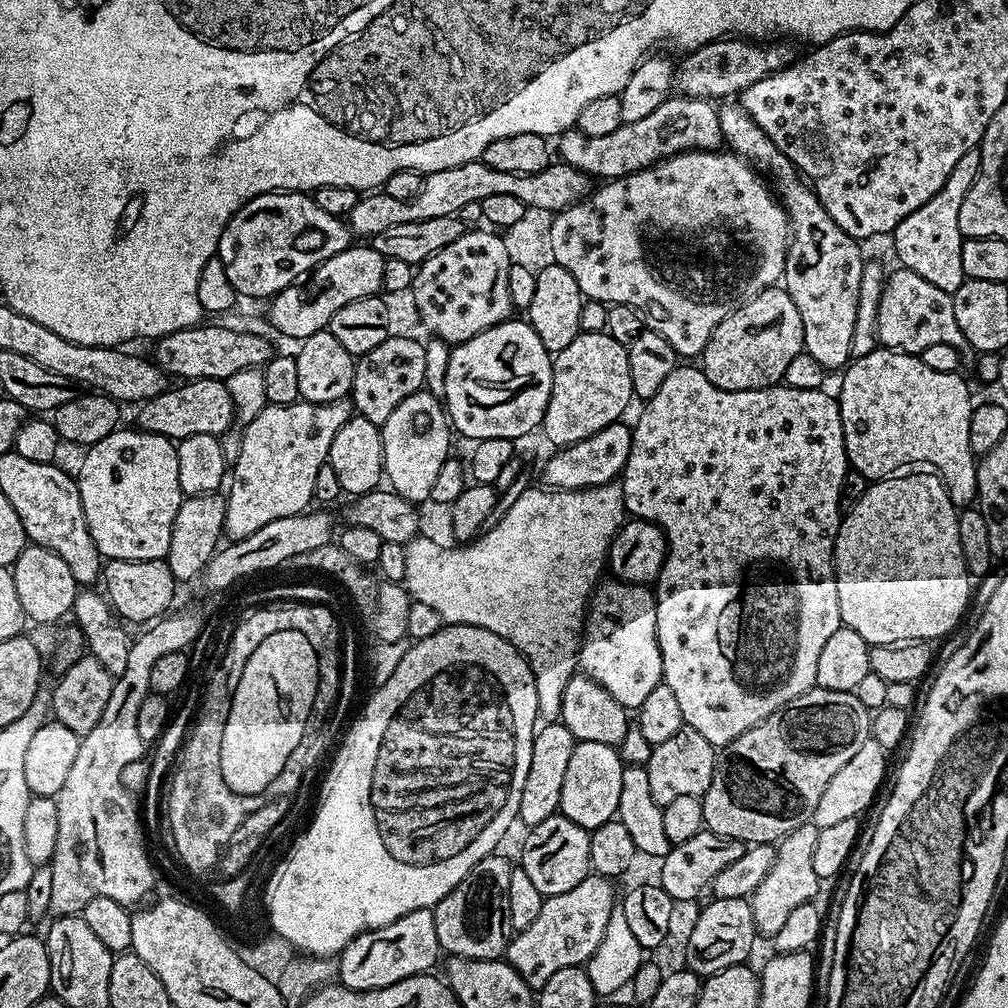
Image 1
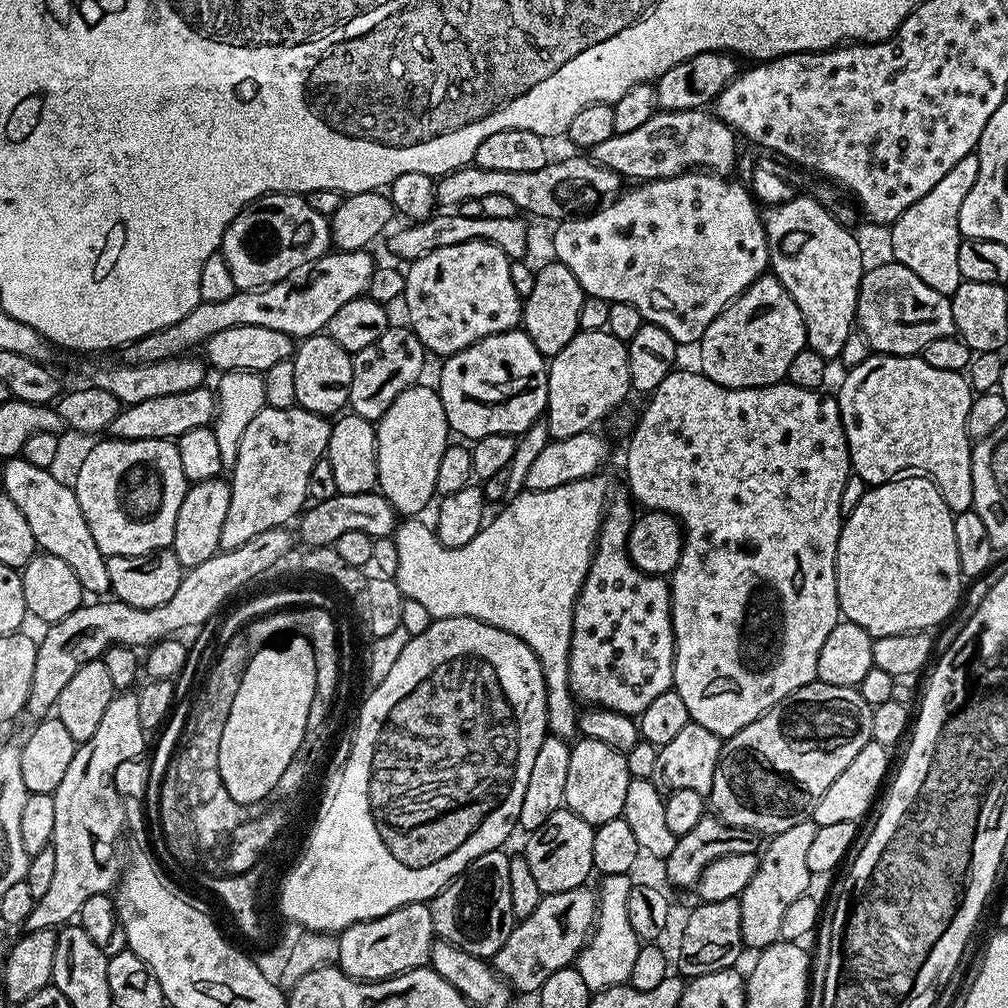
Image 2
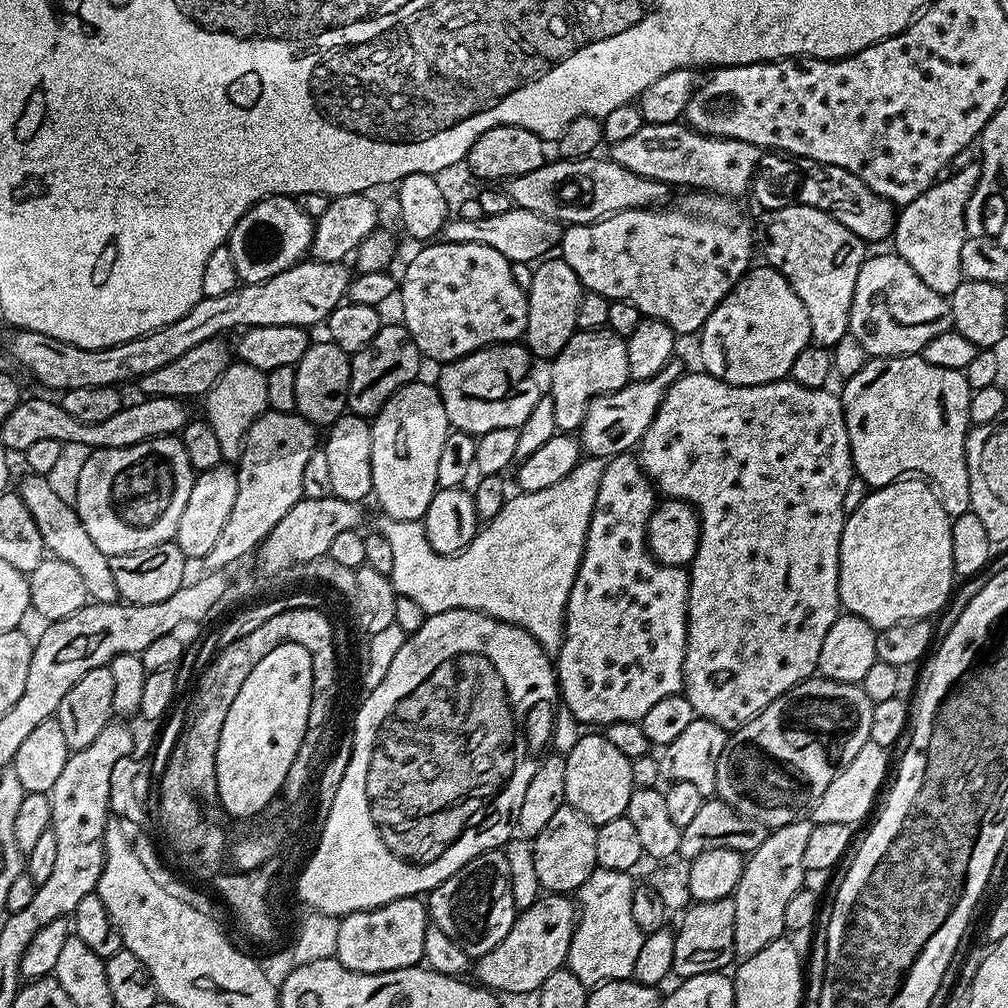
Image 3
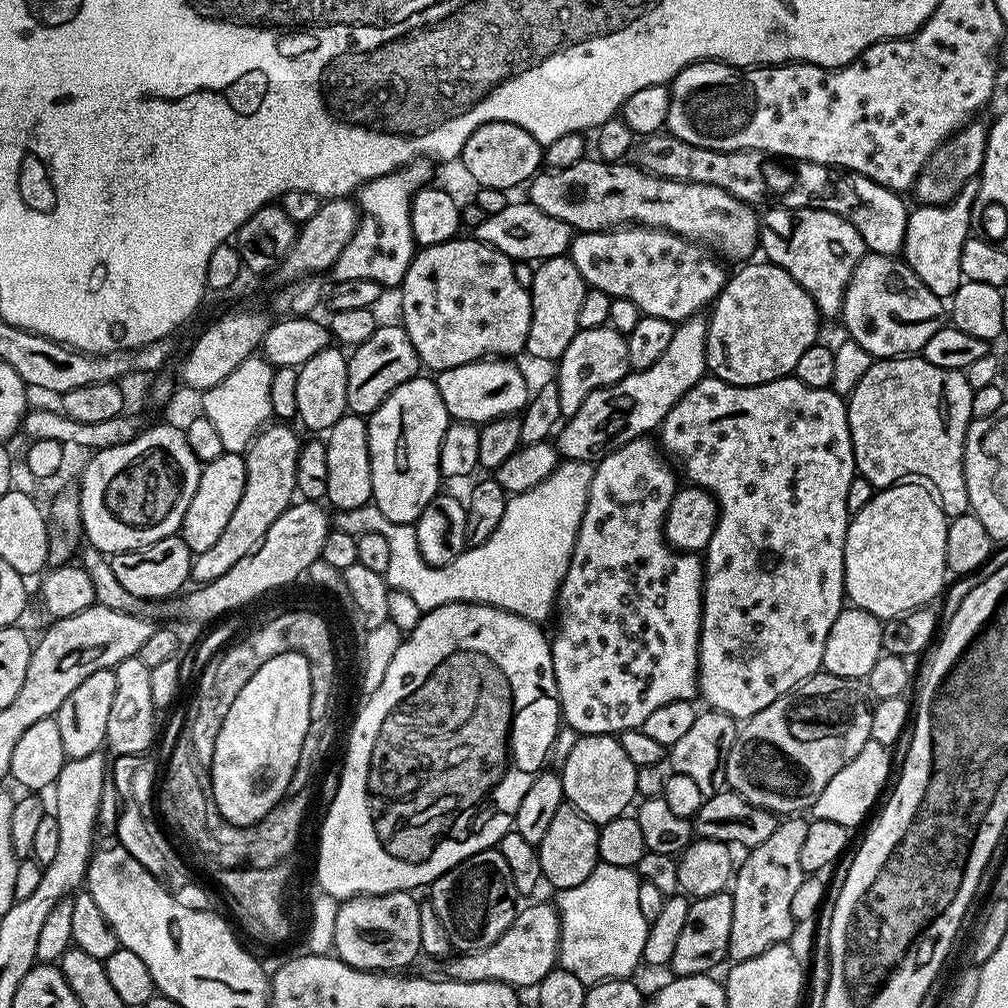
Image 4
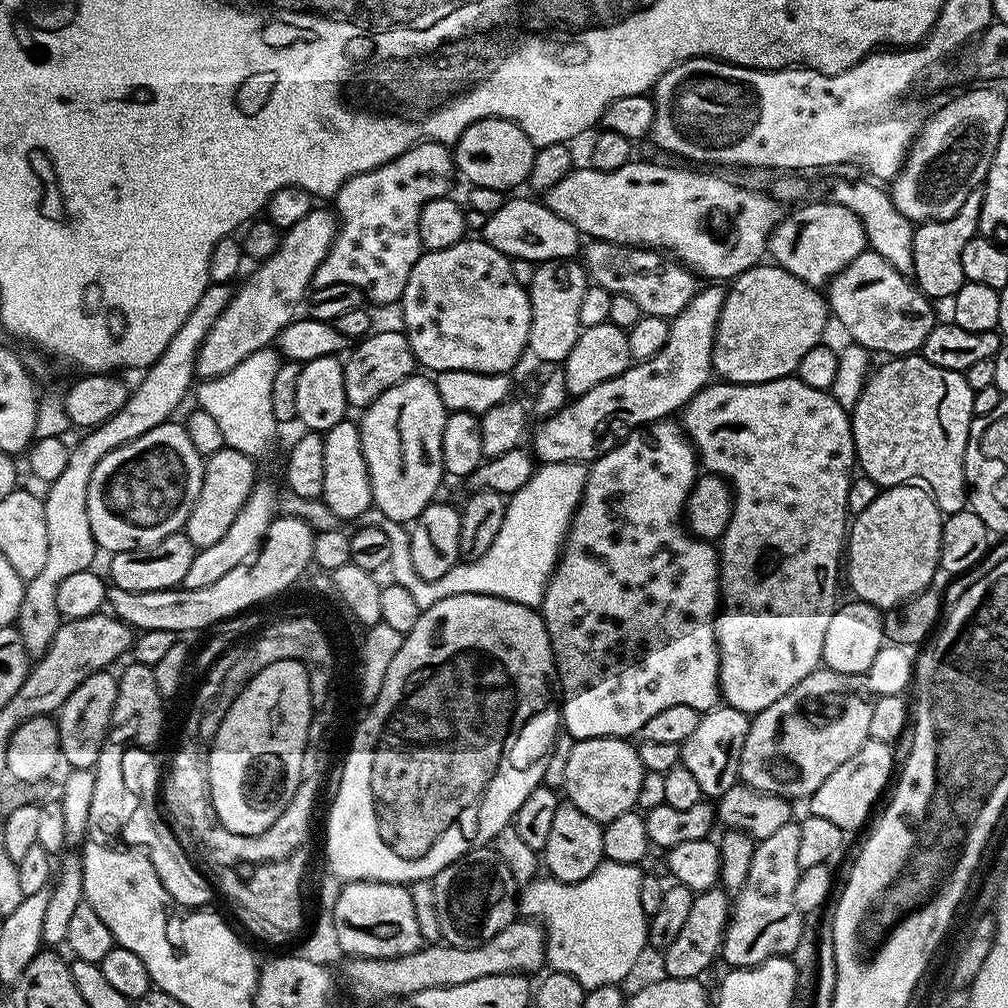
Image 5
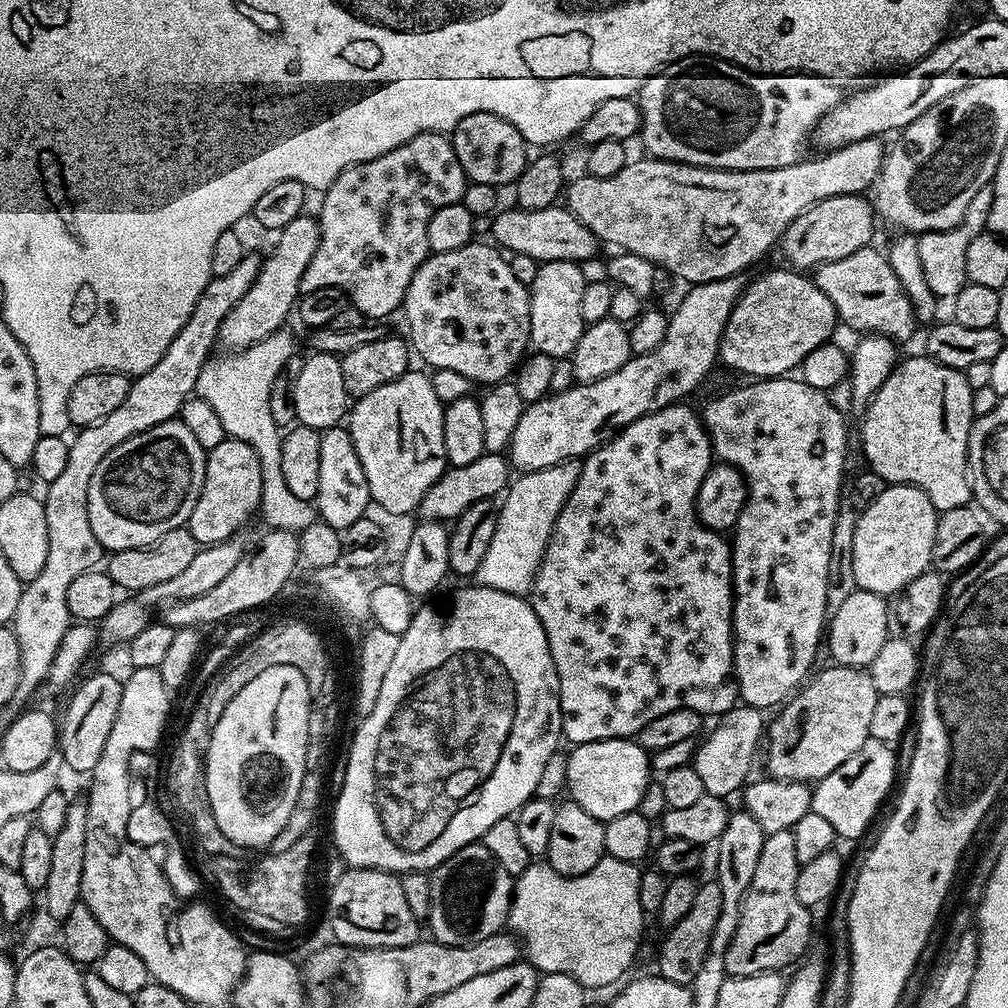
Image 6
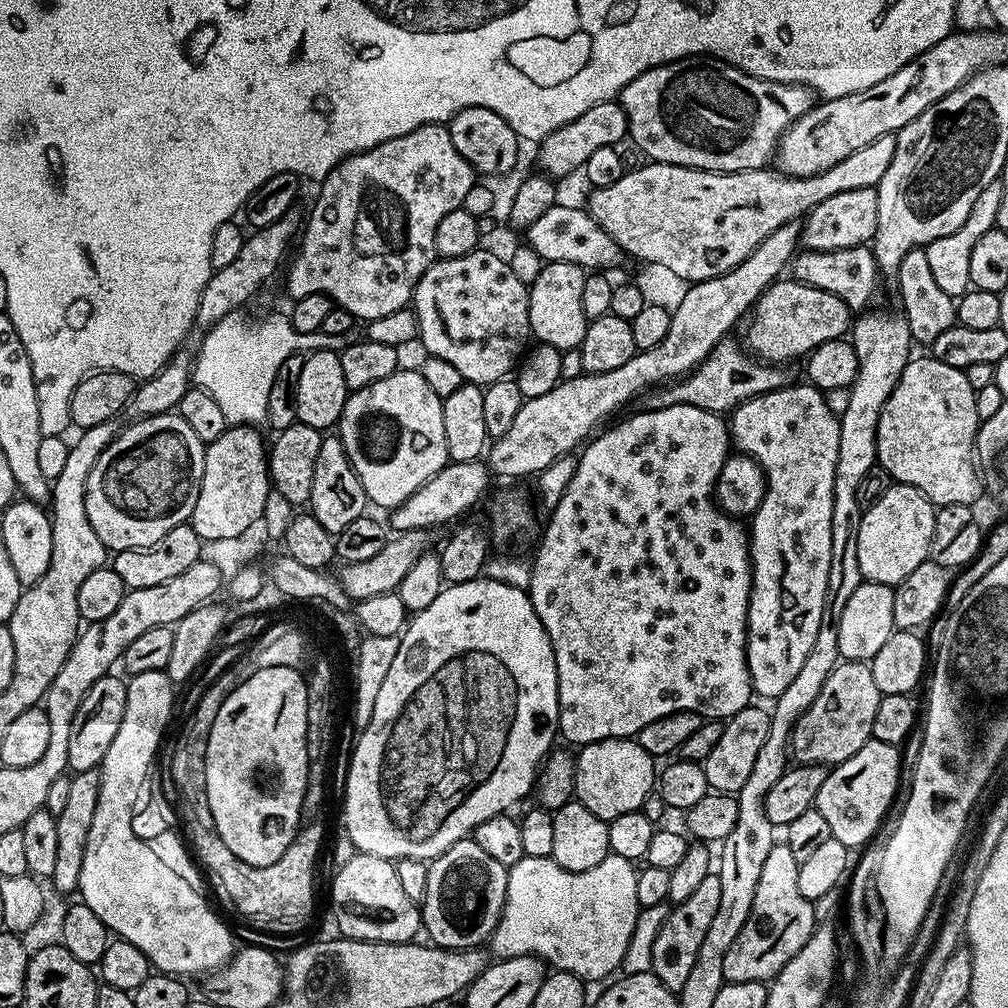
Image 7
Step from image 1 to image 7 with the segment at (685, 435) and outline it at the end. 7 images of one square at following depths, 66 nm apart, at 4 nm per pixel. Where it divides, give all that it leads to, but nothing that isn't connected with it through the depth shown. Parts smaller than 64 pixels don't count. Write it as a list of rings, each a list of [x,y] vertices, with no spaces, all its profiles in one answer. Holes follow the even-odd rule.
[[[807,382],[789,383],[783,388],[758,394],[746,402],[742,402],[730,413],[730,440],[736,444],[741,453],[750,456],[760,463],[764,471],[764,497],[758,510],[750,517],[750,551],[752,553],[752,593],[748,603],[748,669],[752,679],[752,690],[757,697],[775,698],[798,678],[798,670],[802,670],[802,662],[806,662],[806,654],[810,654],[810,646],[814,646],[814,638],[818,638],[818,626],[822,622],[822,610],[826,602],[826,586],[830,578],[830,554],[832,553],[832,515],[834,514],[834,474],[838,466],[838,442],[840,441],[840,421],[826,406],[824,392]]]

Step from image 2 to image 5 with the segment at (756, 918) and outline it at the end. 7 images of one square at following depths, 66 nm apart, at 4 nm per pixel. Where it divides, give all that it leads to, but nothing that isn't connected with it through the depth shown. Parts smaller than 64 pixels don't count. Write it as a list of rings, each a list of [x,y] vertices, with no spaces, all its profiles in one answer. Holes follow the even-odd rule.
[[[793,822],[786,826],[781,826],[779,830],[774,834],[770,834],[770,838],[759,841],[756,849],[754,850],[754,858],[750,858],[750,874],[746,874],[746,882],[742,886],[742,890],[735,893],[734,903],[730,908],[730,919],[728,921],[728,928],[724,932],[724,946],[722,949],[722,960],[723,963],[728,963],[729,969],[733,968],[753,968],[758,966],[762,962],[766,962],[770,958],[775,956],[788,956],[792,954],[792,951],[800,944],[800,939],[804,936],[804,920],[805,917],[795,908],[794,902],[794,888],[798,885],[799,876],[802,869],[798,866],[798,830],[800,829],[799,823]]]

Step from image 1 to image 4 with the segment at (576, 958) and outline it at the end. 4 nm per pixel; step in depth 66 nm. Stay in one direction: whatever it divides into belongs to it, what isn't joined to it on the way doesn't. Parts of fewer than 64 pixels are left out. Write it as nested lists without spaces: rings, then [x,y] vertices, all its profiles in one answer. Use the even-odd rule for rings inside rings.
[[[551,903],[532,904],[529,908],[521,907],[516,913],[516,920],[486,950],[466,952],[457,955],[451,961],[451,979],[462,982],[502,982],[517,990],[535,989],[537,984],[550,974],[558,964],[560,951],[560,914]]]

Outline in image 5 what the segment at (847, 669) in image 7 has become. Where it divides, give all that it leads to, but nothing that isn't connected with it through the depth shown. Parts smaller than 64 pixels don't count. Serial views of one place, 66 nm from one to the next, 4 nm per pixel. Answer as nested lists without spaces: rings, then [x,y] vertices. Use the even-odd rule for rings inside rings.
[[[819,667],[810,673],[794,690],[782,694],[774,706],[766,706],[766,710],[755,713],[751,717],[746,742],[742,744],[740,759],[740,780],[749,784],[754,790],[765,792],[771,796],[781,796],[783,800],[797,802],[810,798],[842,766],[849,758],[854,758],[858,750],[868,739],[870,730],[870,710],[873,693],[868,691],[864,676],[854,674],[838,674],[826,667]]]

